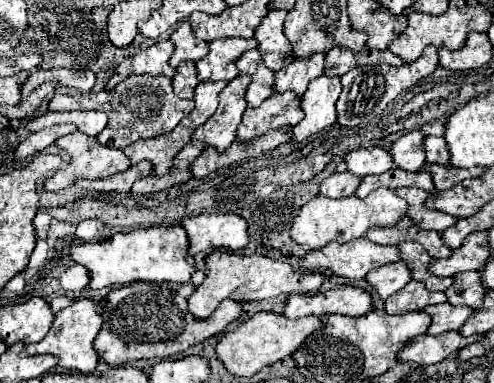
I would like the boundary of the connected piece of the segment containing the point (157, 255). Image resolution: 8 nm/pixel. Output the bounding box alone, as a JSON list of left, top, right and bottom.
[69,225,195,289]

